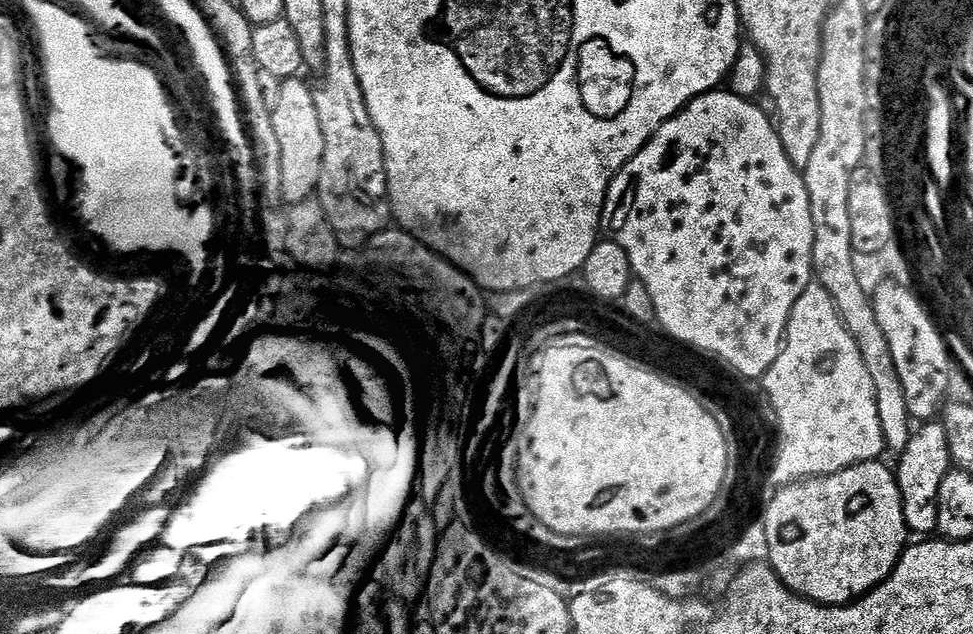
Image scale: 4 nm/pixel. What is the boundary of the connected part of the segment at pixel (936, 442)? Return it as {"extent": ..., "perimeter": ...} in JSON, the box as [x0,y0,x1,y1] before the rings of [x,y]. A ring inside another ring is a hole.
{"extent":[898,422,954,538],"perimeter":[[[924,422],[915,429],[912,441],[908,443],[908,451],[903,453],[904,460],[898,467],[898,479],[900,489],[904,494],[904,513],[909,529],[916,532],[917,537],[928,538],[932,532],[941,527],[942,505],[940,503],[940,491],[944,489],[944,479],[948,473],[953,471],[954,461],[950,442],[948,441],[948,430],[940,422]]]}

